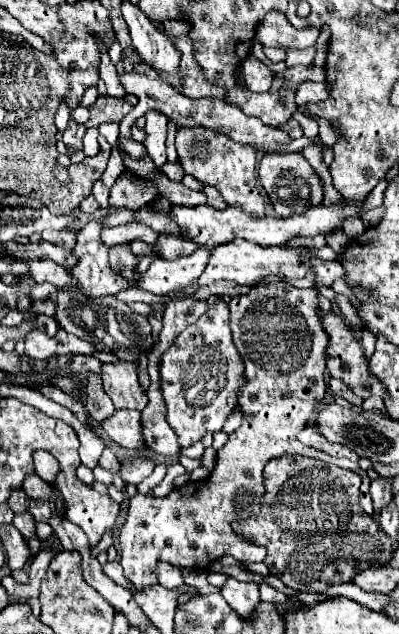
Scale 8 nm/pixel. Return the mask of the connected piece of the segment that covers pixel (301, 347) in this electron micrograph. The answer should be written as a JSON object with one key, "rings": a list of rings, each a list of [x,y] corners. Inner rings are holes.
{"rings":[[[269,285],[251,287],[247,295],[239,299],[233,297],[229,301],[231,309],[231,331],[233,343],[245,363],[245,381],[243,387],[237,391],[239,409],[243,411],[241,427],[229,435],[229,441],[223,449],[217,451],[217,465],[213,473],[197,483],[187,483],[183,487],[175,487],[165,497],[153,495],[133,495],[129,499],[129,515],[125,525],[119,531],[119,545],[121,545],[121,565],[125,577],[137,587],[147,589],[157,583],[157,563],[167,561],[171,565],[181,567],[199,567],[207,569],[211,563],[219,561],[223,555],[233,555],[237,561],[251,563],[263,561],[263,547],[255,543],[247,543],[241,539],[231,523],[235,519],[249,519],[259,515],[261,511],[261,497],[265,493],[263,485],[263,467],[269,459],[279,457],[283,453],[297,453],[303,457],[317,457],[315,449],[309,449],[297,441],[297,433],[307,425],[311,415],[317,415],[321,403],[325,399],[325,361],[327,361],[327,345],[329,335],[325,335],[319,319],[317,307],[317,289],[299,289],[297,301],[287,301],[287,289],[283,285],[277,287],[277,299],[269,299]]]}

